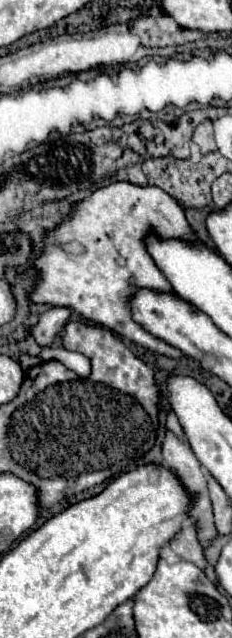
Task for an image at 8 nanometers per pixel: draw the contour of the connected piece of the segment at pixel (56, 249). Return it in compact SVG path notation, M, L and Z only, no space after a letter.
M115 181L107 187L99 187L89 197L77 201L61 223L45 231L43 255L33 263L33 269L39 271L39 279L35 289L29 293L29 299L33 303L69 307L87 321L107 327L133 343L167 357L181 357L181 351L161 339L155 339L139 327L131 319L127 307L139 287L173 291L169 281L153 263L151 255L145 251L143 237L151 231L161 237L197 239L179 203L163 189L155 185L141 187L129 181Z

